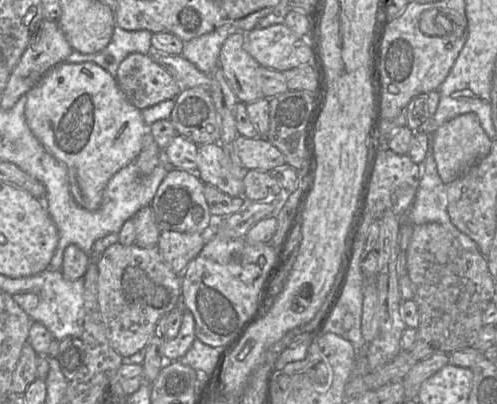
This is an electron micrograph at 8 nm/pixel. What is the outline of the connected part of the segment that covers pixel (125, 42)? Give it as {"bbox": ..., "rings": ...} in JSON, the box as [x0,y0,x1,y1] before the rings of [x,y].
{"bbox":[66,25,151,79],"rings":[[[116,25],[109,44],[101,51],[83,54],[73,51],[66,59],[69,63],[93,62],[116,79],[117,69],[123,59],[131,53],[149,54],[151,37],[148,30],[128,31]]]}

